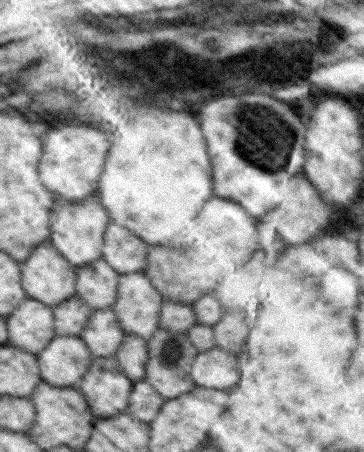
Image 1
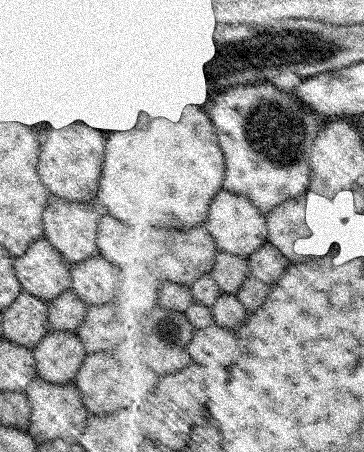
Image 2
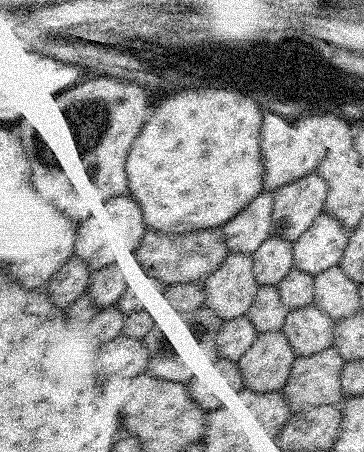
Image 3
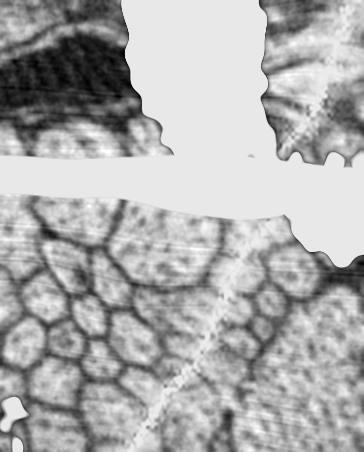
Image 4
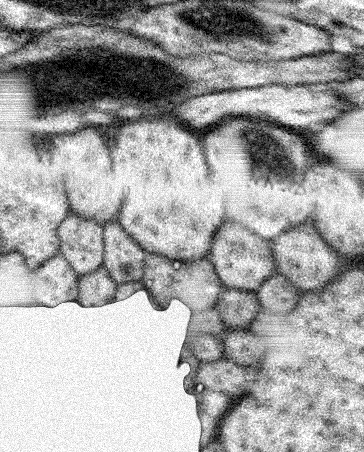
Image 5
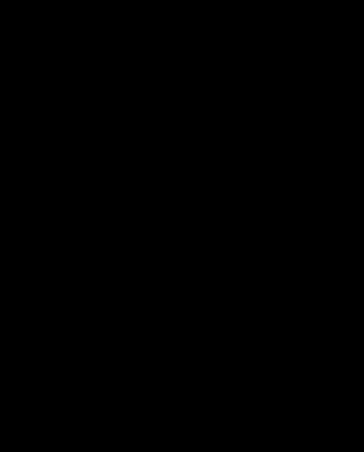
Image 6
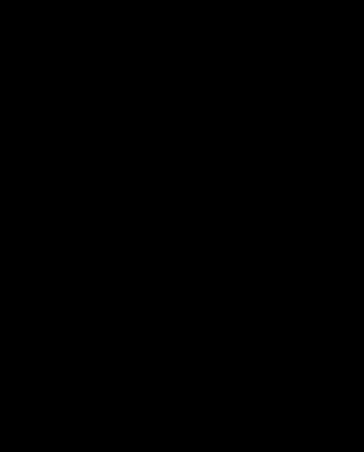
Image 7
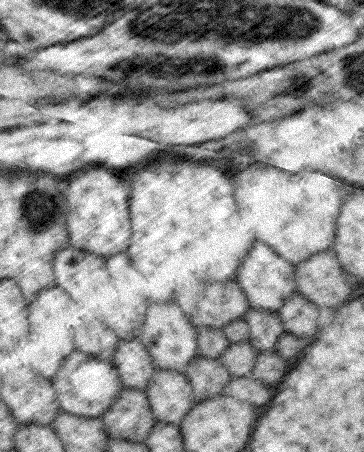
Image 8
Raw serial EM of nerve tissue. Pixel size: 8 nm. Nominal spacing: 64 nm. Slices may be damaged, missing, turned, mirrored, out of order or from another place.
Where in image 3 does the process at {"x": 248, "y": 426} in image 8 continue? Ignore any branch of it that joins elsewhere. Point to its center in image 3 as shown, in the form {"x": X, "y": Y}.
{"x": 153, "y": 408}

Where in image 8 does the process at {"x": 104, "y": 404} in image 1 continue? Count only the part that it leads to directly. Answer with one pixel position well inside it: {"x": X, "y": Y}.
{"x": 131, "y": 418}

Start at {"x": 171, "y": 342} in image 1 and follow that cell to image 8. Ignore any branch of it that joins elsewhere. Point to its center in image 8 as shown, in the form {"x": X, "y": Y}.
{"x": 209, "y": 376}

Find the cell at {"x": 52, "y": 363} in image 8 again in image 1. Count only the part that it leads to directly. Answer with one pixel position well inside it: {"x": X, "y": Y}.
{"x": 31, "y": 326}

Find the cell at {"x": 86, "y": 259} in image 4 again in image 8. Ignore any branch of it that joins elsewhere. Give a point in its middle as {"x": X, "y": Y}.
{"x": 83, "y": 276}

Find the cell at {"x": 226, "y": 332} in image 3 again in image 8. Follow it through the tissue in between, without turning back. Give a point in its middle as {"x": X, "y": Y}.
{"x": 171, "y": 394}

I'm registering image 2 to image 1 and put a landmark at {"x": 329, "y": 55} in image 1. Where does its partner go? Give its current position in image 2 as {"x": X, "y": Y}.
{"x": 333, "y": 67}

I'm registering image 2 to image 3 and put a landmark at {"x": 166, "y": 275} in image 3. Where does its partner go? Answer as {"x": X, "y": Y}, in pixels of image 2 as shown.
{"x": 191, "y": 281}

